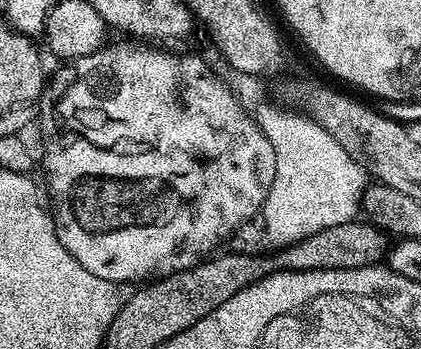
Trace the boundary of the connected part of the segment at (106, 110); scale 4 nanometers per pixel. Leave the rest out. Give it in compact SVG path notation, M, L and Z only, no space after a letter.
M125 41L129 43L113 43L101 47L95 53L91 53L87 57L79 57L71 59L60 64L61 68L57 72L48 76L45 92L41 94L41 105L39 108L39 124L41 123L41 139L45 142L45 179L49 182L49 195L53 198L53 207L51 203L51 214L53 224L57 230L59 241L63 241L63 249L67 249L67 253L71 253L71 257L75 257L75 261L79 261L79 265L83 265L83 269L87 269L87 273L95 273L95 277L103 277L103 281L111 281L118 285L124 283L137 283L133 285L141 285L146 281L154 279L162 279L168 275L174 275L180 271L186 271L192 267L196 267L206 257L212 256L218 250L217 246L228 237L232 231L237 231L253 214L260 212L265 205L265 199L269 195L271 185L275 181L275 149L271 149L271 141L263 133L263 129L258 125L256 119L249 114L244 102L224 83L223 80L217 79L217 75L200 59L197 55L176 55L173 51L160 51L160 46L150 45L145 41Z

